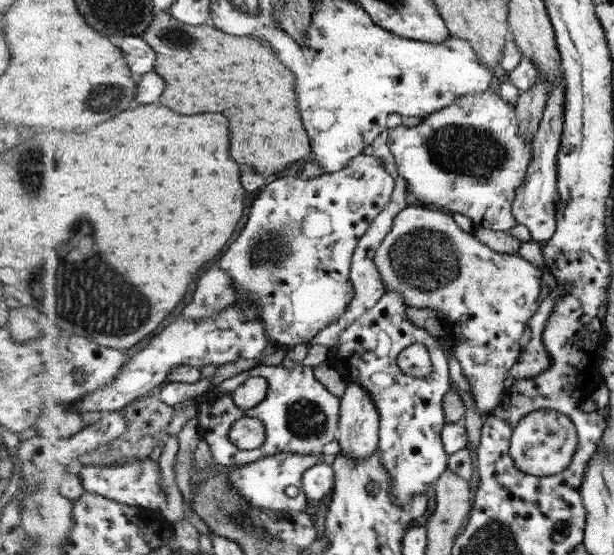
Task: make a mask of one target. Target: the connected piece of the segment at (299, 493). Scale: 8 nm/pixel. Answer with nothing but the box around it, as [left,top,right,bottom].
[228,452,321,516]

